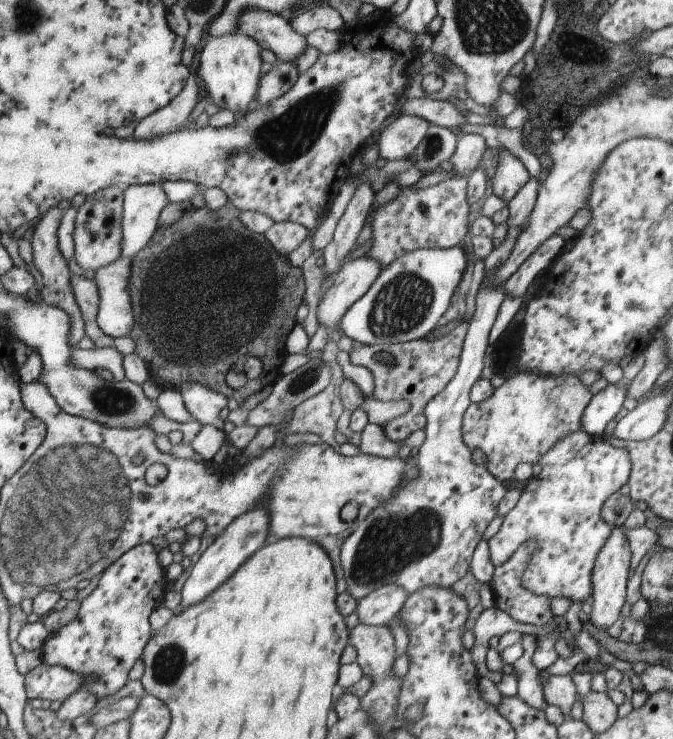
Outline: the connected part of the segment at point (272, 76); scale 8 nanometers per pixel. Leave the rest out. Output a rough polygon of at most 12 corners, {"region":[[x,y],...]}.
{"region":[[277,62],[260,78],[257,99],[268,106],[299,78],[297,66]]}

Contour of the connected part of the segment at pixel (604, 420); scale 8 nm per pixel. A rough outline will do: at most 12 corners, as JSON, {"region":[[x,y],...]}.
{"region":[[630,381],[609,384],[582,414],[580,431],[602,438]]}

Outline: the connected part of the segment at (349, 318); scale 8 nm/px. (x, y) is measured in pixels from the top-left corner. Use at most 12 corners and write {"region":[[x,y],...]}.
{"region":[[461,248],[406,252],[340,320],[362,344],[423,339],[448,310]]}

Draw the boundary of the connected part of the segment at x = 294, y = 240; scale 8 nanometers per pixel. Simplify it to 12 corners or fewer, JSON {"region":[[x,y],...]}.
{"region":[[296,222],[275,223],[264,238],[282,255],[290,255],[308,234]]}

